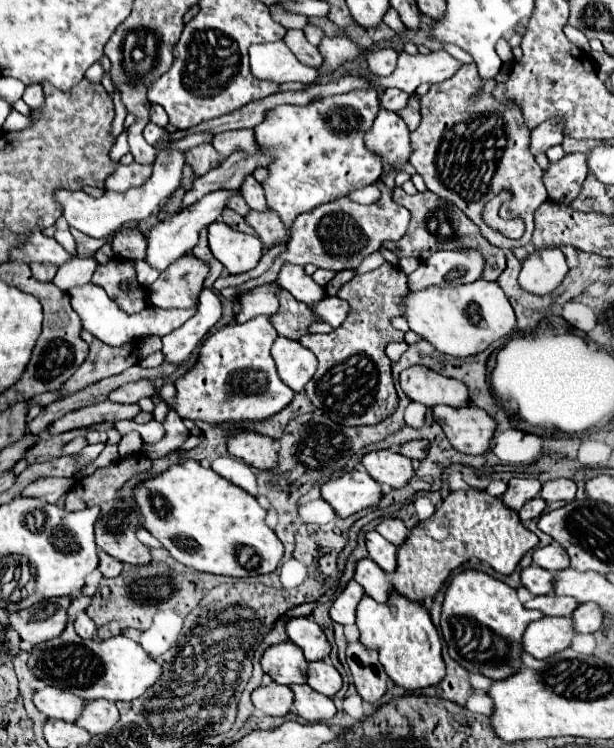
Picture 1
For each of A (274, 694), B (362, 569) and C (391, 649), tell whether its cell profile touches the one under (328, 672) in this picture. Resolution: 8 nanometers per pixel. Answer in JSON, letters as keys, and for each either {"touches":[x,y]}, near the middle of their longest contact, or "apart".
{"A":"apart","B":"apart","C":"apart"}

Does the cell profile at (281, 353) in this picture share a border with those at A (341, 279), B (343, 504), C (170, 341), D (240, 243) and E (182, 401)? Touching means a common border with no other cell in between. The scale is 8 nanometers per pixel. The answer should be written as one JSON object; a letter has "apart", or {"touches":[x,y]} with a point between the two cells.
{"A":"apart","B":"apart","C":"apart","D":"apart","E":{"touches":[277,369]}}

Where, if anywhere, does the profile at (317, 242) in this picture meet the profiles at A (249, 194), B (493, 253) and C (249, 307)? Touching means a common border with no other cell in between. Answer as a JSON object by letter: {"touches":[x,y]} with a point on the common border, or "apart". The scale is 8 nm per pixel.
{"A":"apart","B":{"touches":[409,219]},"C":{"touches":[256,287]}}

